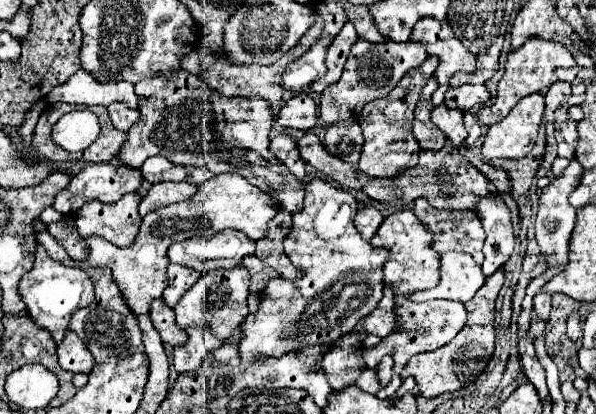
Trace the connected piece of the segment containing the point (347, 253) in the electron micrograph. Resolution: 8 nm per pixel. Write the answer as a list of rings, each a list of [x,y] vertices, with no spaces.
[[[314,179],[306,185],[306,207],[292,217],[294,225],[284,243],[286,255],[290,257],[294,267],[302,271],[302,277],[294,281],[282,277],[271,279],[268,287],[260,293],[262,303],[258,313],[250,313],[242,323],[242,339],[238,343],[242,371],[264,357],[282,357],[286,353],[298,353],[310,345],[328,345],[352,331],[358,321],[378,305],[384,287],[382,267],[388,259],[388,251],[372,247],[358,235],[354,227],[356,211],[358,201],[348,191],[334,189],[322,179]]]

